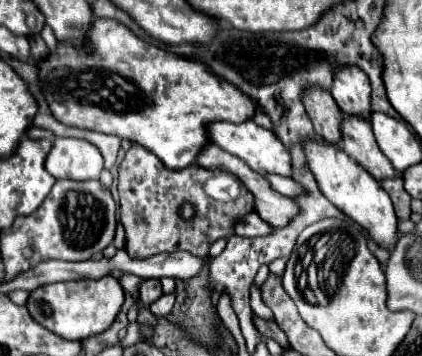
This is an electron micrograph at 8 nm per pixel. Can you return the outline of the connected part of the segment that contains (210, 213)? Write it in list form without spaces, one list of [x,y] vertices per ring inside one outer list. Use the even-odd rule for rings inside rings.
[[[133,143],[119,165],[119,203],[123,207],[125,251],[129,257],[147,259],[165,251],[187,251],[195,257],[205,257],[215,239],[231,237],[235,221],[253,211],[253,195],[241,187],[239,197],[231,203],[213,201],[203,191],[207,179],[209,171],[199,165],[179,171],[167,169],[151,151]],[[183,203],[193,205],[195,215],[191,219],[179,215]]]

